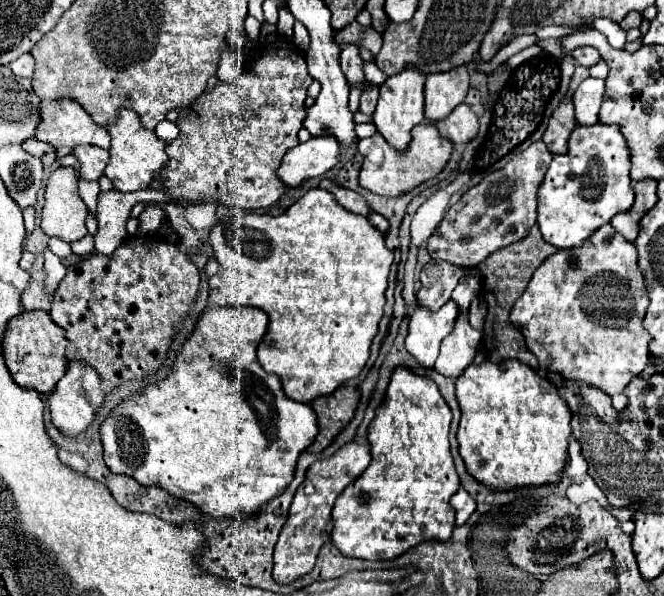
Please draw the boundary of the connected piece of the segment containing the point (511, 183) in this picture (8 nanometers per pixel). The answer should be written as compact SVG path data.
M543 141L519 151L503 169L489 173L479 185L471 187L443 217L441 225L427 241L429 255L459 267L477 267L493 251L507 247L527 235L537 221L537 189L549 169L553 153Z

